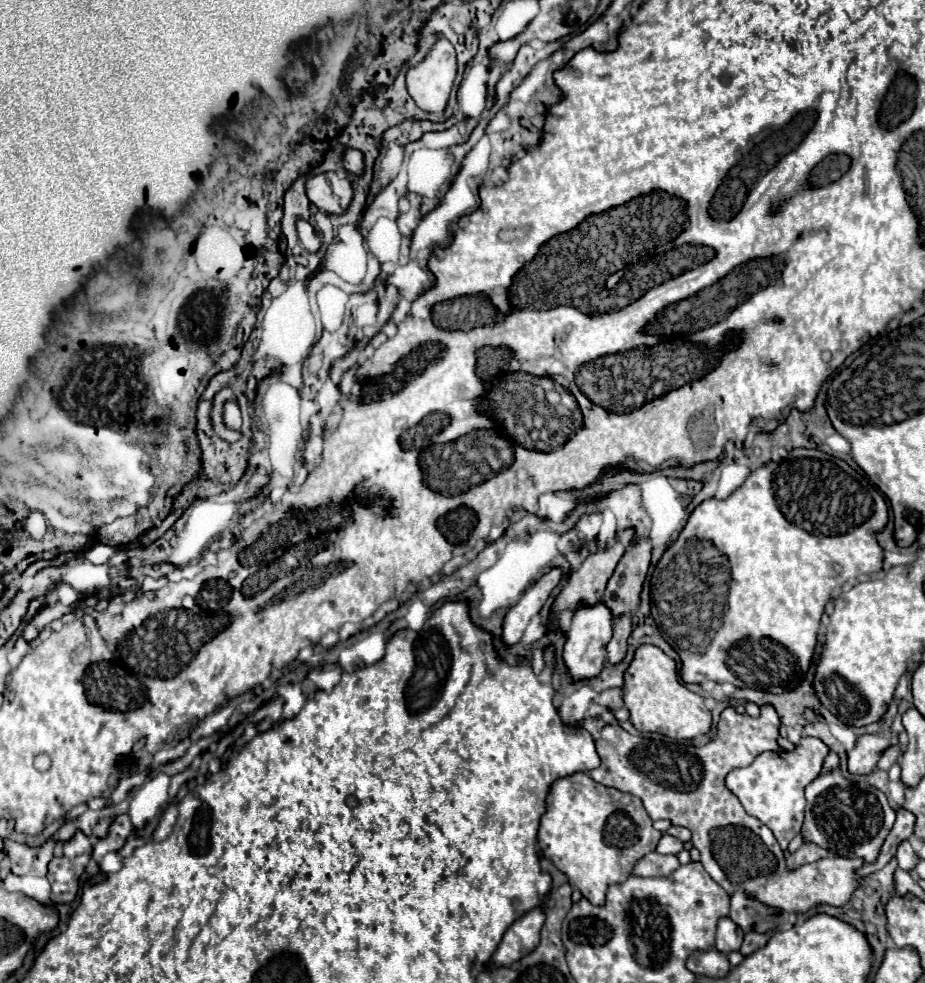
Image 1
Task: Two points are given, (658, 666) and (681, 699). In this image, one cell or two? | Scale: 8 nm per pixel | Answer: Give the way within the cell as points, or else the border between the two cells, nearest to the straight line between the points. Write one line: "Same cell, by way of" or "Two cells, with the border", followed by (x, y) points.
Same cell, by way of (664, 686)

